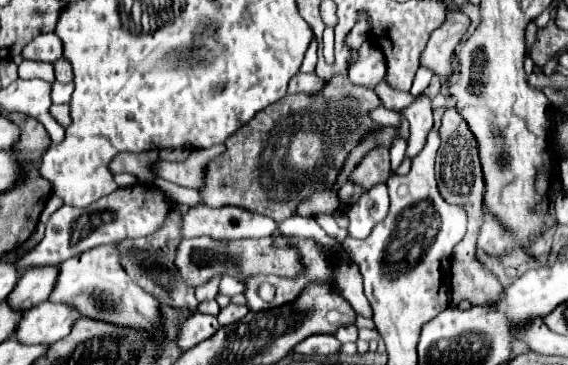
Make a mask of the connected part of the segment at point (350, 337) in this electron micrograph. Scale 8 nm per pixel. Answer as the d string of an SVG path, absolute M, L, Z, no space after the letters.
M341 326L337 332L335 332L335 338L339 342L357 342L357 326Z

